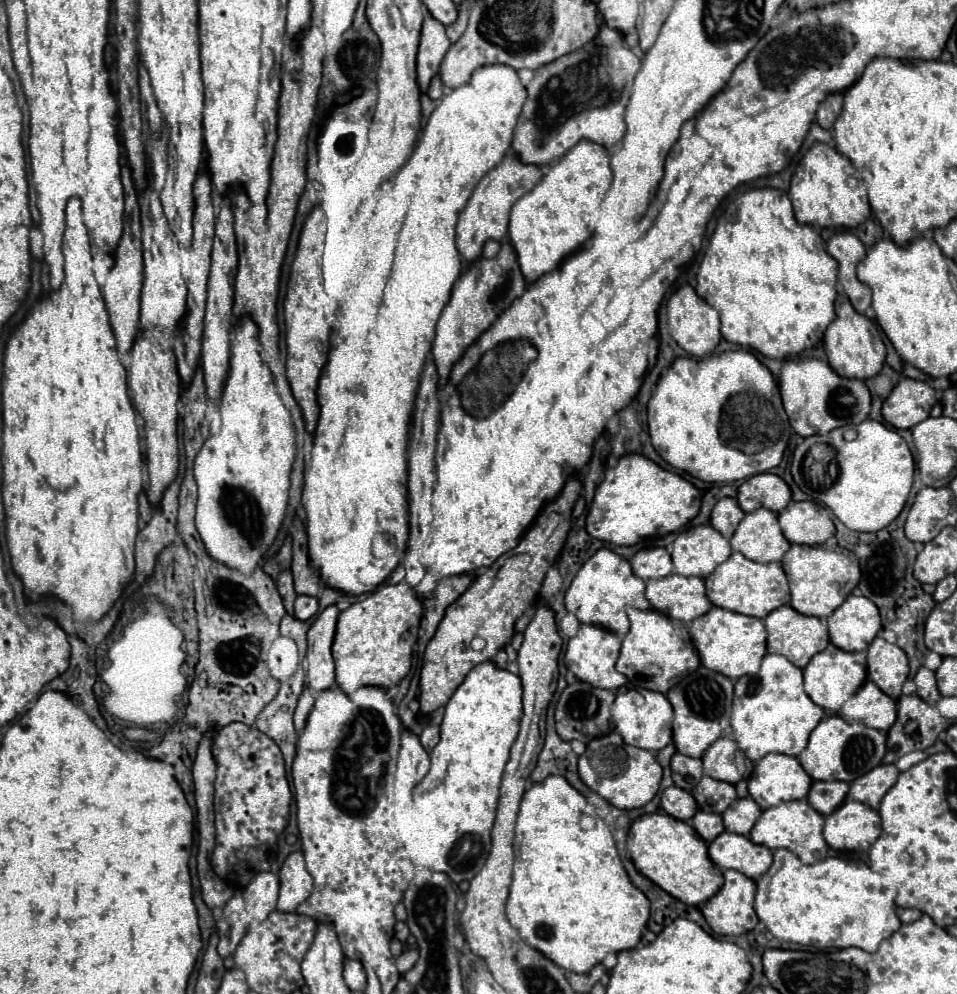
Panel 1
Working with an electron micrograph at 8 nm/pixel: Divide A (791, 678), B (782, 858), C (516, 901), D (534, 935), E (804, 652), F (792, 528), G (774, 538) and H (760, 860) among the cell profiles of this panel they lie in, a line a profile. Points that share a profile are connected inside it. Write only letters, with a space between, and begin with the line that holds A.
A
B
C D
E
F
G
H

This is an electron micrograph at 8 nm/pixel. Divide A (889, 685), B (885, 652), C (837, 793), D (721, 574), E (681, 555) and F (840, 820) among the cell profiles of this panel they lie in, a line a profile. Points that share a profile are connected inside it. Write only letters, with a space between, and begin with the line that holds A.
A B
C
D
E
F

